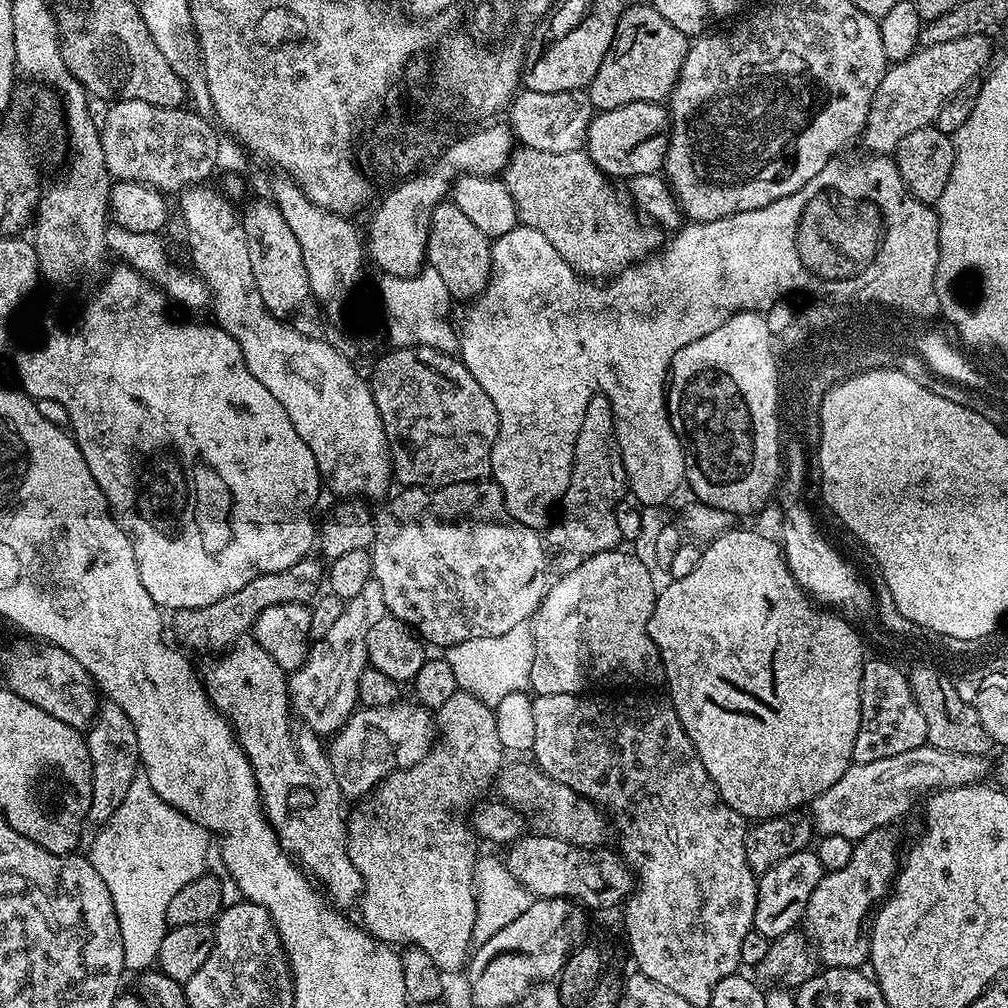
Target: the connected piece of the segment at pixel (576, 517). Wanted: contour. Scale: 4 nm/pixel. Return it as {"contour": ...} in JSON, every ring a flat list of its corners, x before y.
{"contour":[[597,394,590,398,582,426,576,435,570,486,564,495,564,513,560,516,564,540,577,552,577,557,610,552,619,545,616,543,621,543,616,505,620,503,627,488,628,475,624,469,622,444,618,439,618,416,612,413,612,404,604,394]]}

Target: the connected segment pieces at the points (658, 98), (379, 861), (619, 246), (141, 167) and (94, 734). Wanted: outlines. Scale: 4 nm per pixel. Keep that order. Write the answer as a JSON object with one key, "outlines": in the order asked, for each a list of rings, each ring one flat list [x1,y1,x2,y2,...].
{"outlines":[[[648,2,633,8,625,7,610,42,610,50,606,50,598,74,594,74,586,89,593,109,605,112,630,102,654,104,667,101,686,62,689,43,689,37,675,29]],[[457,690,450,694,450,699,442,702,440,708,434,712,434,728,438,733,438,739,433,743,432,749,428,751,420,762,409,768,401,768,390,773,386,779,381,780,370,795,363,801,364,804,356,813,349,815,346,820,348,830,348,854,358,874,364,883,364,891,358,901,360,908,359,919,363,927,377,940,383,940,389,946,411,946,426,950,430,958,434,958,434,966,438,966,440,971,445,974,451,974,465,967,470,959,470,949,473,947,472,931,474,930,474,918,476,917,476,889,472,887,472,869,476,866,476,857,478,855,477,837,474,835,471,827,467,823,460,824,460,815,467,813,481,799,480,796,488,787,493,787,494,781,500,775,500,769,505,767,506,753,502,742,498,742,498,726,501,721,495,716,493,709,486,702,482,702,474,694]],[[520,146,508,159,502,179,506,190,510,190,510,198,514,198,517,221,525,228,538,230,538,234,542,234,542,238,546,238,546,242,550,242,550,246,554,246,560,257,581,277,616,276,628,265,647,260,665,243,666,236,660,233,663,231,657,225,645,222,627,203,624,205,620,201,619,194,612,189,613,181,589,158,587,151,543,153]],[[126,99,115,101,112,105,109,105,109,108,104,120,102,118,100,124,100,141,102,142,104,158,106,158,106,166,109,175,116,180,124,181,136,181,139,184,149,184,154,188,159,189,165,194,176,194,183,191,185,188,193,187,201,182,207,181,208,176,217,169,217,156,218,156,218,142,219,142,219,131,212,125,208,124,197,116,193,112,183,108,174,108,174,107,160,107,154,103,142,102,141,99]],[[105,699,96,709,96,717,86,729,88,753,90,754,90,810,87,823,103,826,122,806,126,793,130,791,130,782,141,771,140,751,136,728,126,718,121,708,110,699]]]}

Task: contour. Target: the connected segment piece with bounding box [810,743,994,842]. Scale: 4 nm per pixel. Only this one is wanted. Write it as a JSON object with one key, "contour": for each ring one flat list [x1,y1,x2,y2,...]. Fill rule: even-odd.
{"contour":[[930,743,918,746,918,750,894,754,894,758,878,758,878,762,865,764,851,763,846,774,842,774,830,790,812,799,810,819,820,836,841,836,855,842,874,830,891,825,891,820,911,810,918,796,942,788,981,783,993,770,993,761,988,756,954,754,950,750,938,750]]}

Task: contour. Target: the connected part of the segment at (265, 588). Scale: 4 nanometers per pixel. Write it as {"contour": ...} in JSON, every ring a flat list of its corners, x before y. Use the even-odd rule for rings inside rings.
{"contour":[[309,554,286,570,267,572,246,582,246,586,242,586,242,590,234,590,234,594,226,594,226,598,222,598,210,606,179,609,175,613,176,621,173,624,171,621,171,631,172,628,176,631,181,649,189,648,192,652,212,652,211,654,223,653,251,629,258,614,266,606,308,604,317,595,316,587,319,584,321,587,325,576,325,565,315,555]]}

